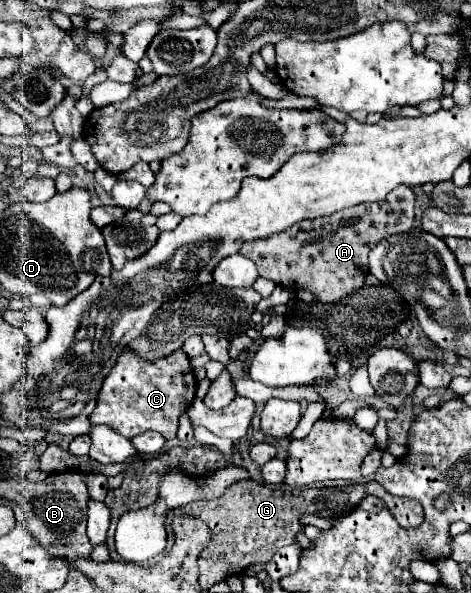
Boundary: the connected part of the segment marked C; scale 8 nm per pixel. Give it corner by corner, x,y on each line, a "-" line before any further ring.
124,349
104,379
96,409
90,415
92,425
112,425
116,433
132,439
144,431
158,431
166,439
174,439
178,431
178,417
190,407
196,397
196,379
188,357
176,351
164,359
146,361
134,351

